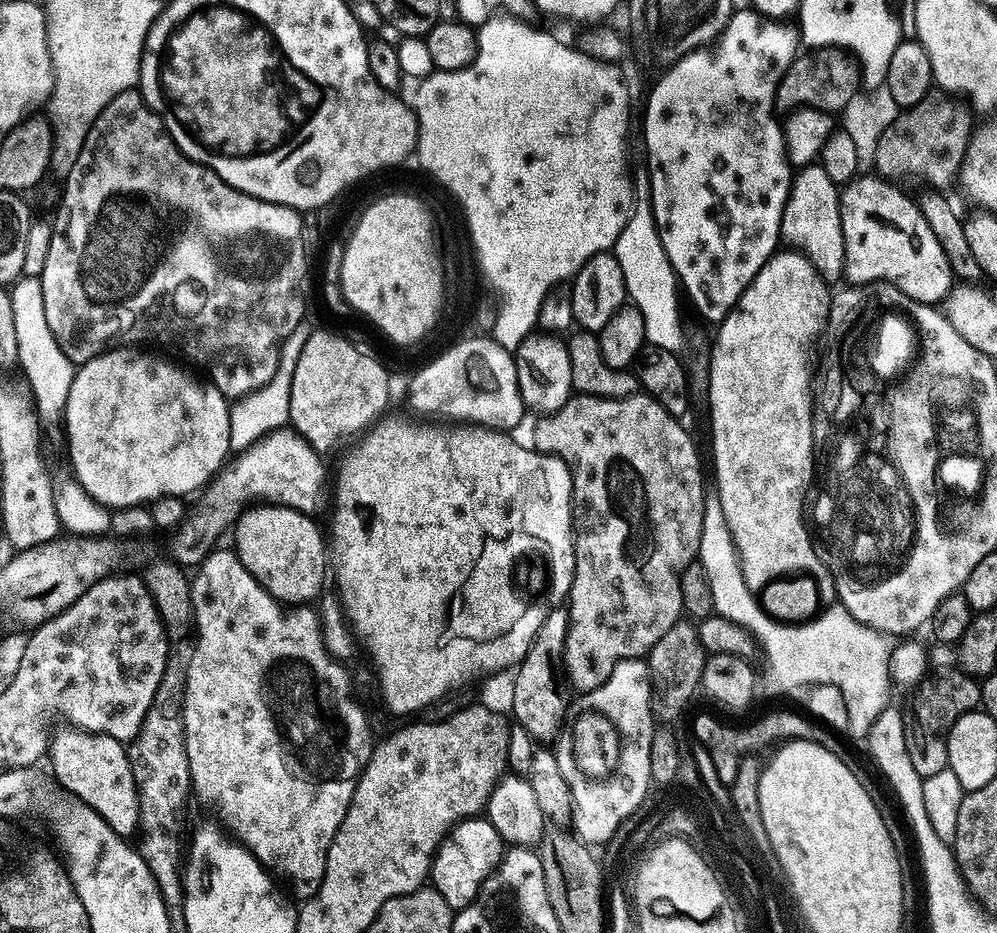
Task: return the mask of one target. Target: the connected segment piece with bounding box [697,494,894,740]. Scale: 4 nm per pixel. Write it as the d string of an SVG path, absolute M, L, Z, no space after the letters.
M715 494L704 500L697 561L706 572L715 615L738 622L738 626L756 637L762 656L768 659L773 678L782 687L803 689L816 684L833 684L845 699L845 713L848 716L846 732L860 740L873 731L874 720L884 708L889 707L888 695L894 689L890 675L894 644L885 633L858 622L842 606L825 607L819 615L804 623L781 623L771 618L744 584L736 547L722 514L721 500Z

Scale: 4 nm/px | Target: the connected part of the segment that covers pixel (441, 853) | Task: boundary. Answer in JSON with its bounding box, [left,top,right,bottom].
[430,818,505,910]

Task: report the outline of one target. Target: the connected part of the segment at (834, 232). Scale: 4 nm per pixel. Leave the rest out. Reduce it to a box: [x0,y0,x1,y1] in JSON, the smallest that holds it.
[780,163,844,286]

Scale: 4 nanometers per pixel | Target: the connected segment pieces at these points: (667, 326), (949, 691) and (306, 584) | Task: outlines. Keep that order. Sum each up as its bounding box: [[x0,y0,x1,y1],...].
[[612,168,686,353],[903,667,981,777],[234,504,326,606]]

